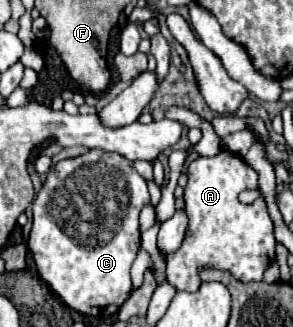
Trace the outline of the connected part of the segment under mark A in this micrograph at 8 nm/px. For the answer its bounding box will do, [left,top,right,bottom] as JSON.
[167,147,275,293]

